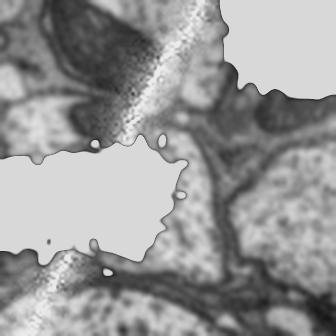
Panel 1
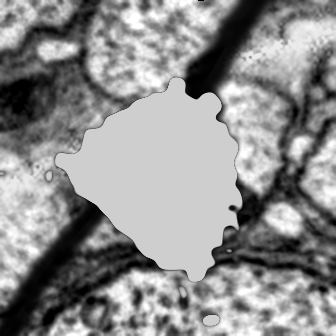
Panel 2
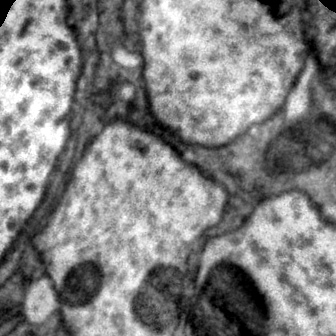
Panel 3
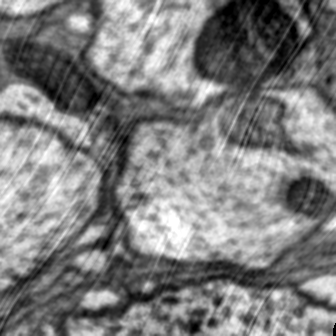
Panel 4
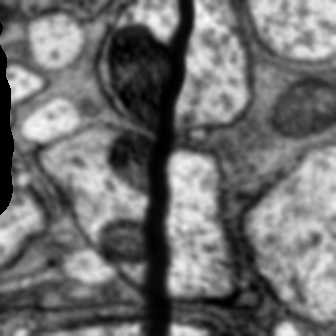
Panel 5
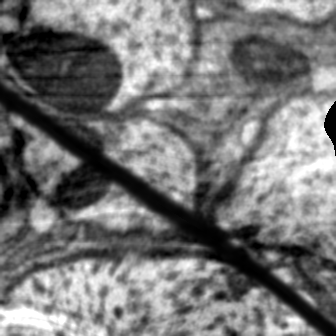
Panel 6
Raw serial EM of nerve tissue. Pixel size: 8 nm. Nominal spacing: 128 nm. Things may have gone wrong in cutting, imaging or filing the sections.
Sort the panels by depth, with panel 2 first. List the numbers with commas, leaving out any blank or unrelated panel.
2, 6, 1, 5, 3, 4

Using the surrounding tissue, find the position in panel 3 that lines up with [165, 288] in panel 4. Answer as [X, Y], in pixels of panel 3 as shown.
[56, 143]

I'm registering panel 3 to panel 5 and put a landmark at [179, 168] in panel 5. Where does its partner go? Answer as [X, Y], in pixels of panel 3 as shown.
[208, 213]

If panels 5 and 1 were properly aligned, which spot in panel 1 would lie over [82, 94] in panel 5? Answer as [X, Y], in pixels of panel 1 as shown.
[24, 53]

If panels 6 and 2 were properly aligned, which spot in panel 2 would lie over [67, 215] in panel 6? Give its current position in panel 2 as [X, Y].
[263, 224]

